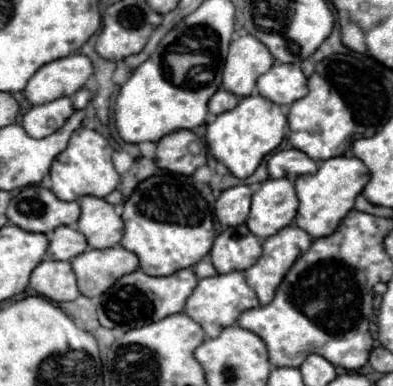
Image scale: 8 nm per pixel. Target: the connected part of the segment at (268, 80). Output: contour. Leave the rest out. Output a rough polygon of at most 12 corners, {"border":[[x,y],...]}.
{"border":[[277,64],[259,76],[257,92],[275,104],[307,96],[297,64]]}

